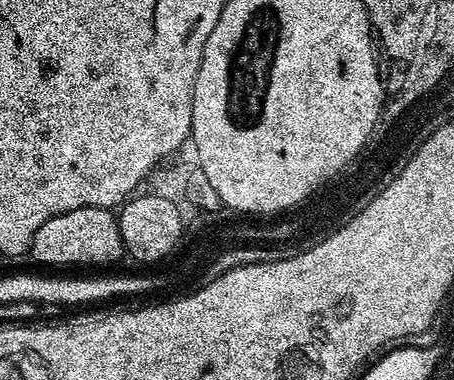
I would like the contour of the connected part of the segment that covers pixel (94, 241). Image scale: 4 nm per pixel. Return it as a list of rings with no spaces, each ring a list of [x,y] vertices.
[[[82,208],[57,214],[37,230],[29,256],[39,264],[115,264],[125,256],[116,213],[106,208]]]

